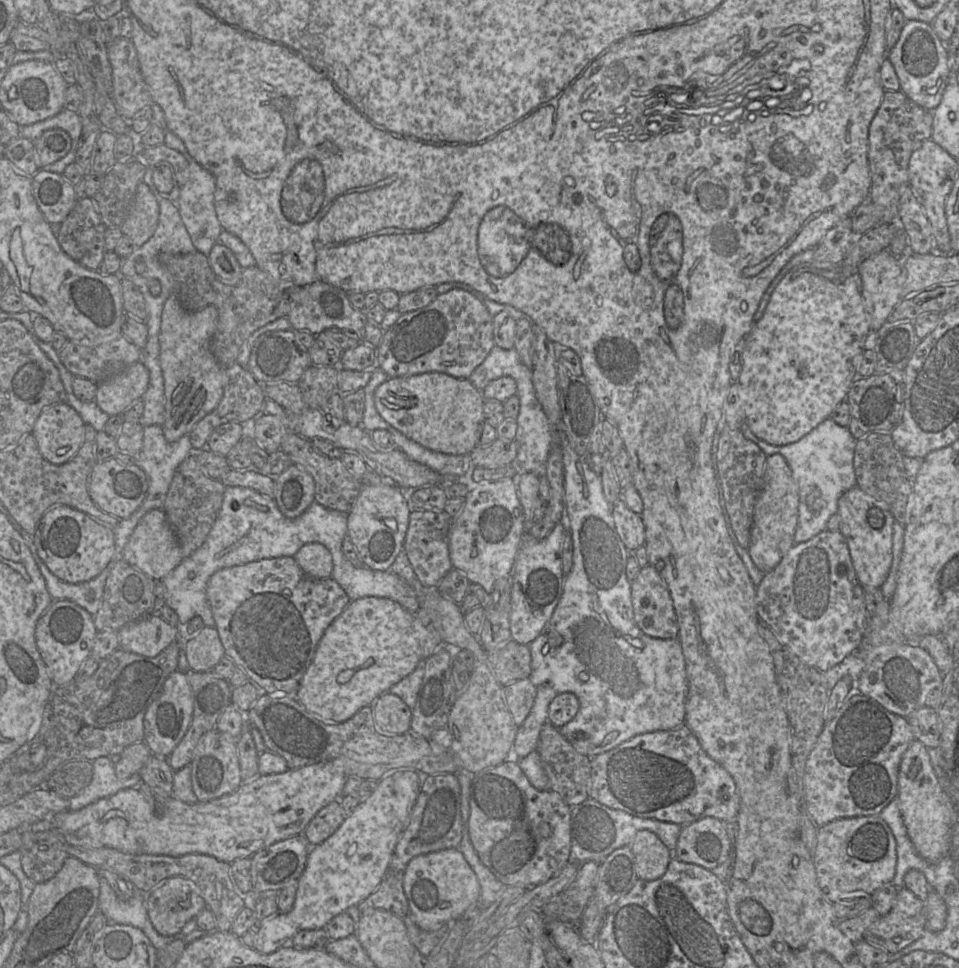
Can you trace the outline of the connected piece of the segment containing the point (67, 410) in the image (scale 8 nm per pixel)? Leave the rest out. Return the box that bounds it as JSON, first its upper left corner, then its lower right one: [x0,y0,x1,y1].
[32,402,85,465]

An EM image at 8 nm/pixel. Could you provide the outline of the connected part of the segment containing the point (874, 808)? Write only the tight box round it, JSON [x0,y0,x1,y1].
[805,694,915,826]

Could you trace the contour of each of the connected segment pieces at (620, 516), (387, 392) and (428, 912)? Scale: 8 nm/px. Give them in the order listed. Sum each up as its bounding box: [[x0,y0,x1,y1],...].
[[612,497,645,552],[374,372,485,455],[403,848,480,931]]

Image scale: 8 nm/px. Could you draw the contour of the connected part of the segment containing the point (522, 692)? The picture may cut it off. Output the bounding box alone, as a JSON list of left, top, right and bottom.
[503,678,537,728]

